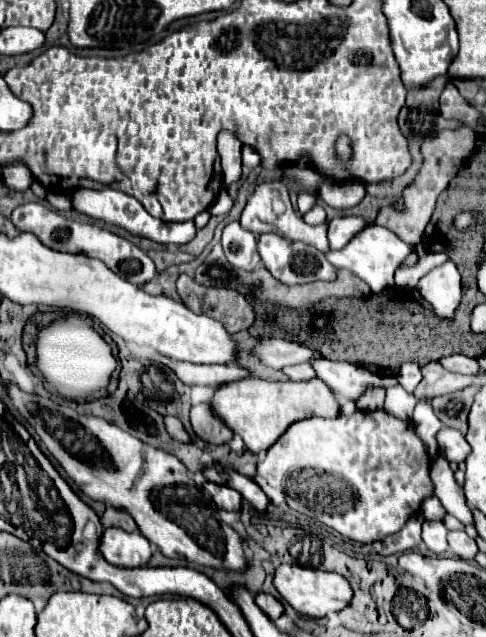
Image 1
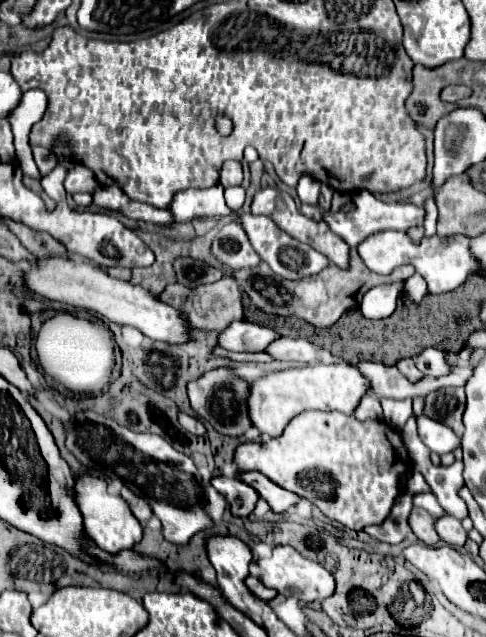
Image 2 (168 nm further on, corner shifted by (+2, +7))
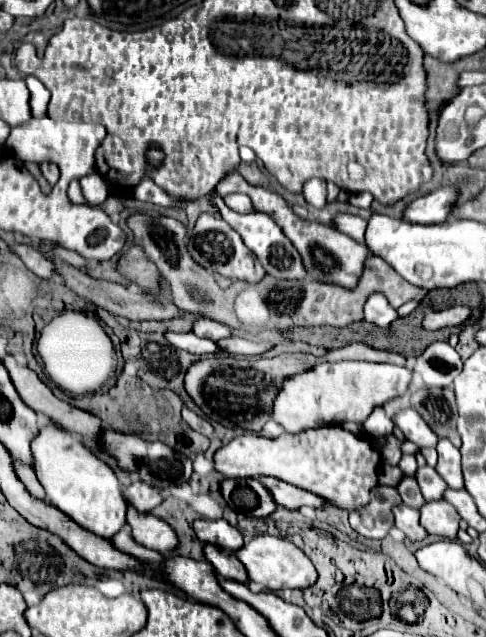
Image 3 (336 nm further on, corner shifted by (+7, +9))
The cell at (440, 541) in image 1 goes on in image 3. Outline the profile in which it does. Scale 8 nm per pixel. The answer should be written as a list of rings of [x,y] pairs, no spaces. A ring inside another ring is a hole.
[[[401,504],[393,510],[393,514],[395,514],[395,526],[401,532],[405,532],[405,536],[409,540],[425,540],[427,538],[427,530],[419,522],[419,510]]]

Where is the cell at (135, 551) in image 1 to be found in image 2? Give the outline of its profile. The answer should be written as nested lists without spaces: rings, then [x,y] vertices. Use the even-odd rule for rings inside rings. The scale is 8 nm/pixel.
[[[84,470],[80,476],[74,478],[74,494],[76,494],[76,504],[80,508],[82,520],[84,520],[84,530],[88,536],[106,552],[120,552],[124,548],[132,548],[142,540],[142,526],[140,522],[132,516],[128,504],[124,502],[122,496],[114,496],[108,492],[108,484],[104,478],[94,476],[92,470]]]

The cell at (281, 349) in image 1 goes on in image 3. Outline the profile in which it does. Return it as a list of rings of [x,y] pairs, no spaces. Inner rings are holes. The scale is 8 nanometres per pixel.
[[[197,318],[195,320],[195,326],[193,326],[193,332],[199,336],[199,338],[209,338],[213,342],[221,340],[221,338],[229,338],[233,336],[231,330],[221,324],[221,322],[215,322],[215,320],[207,320],[207,318]]]

